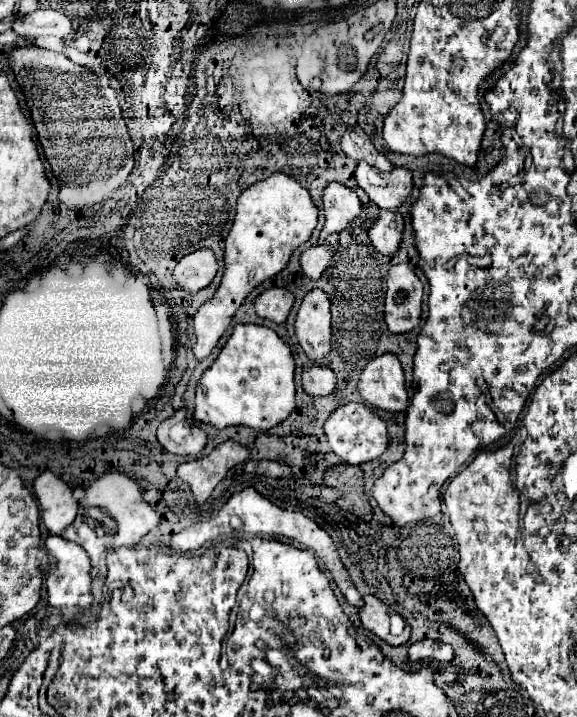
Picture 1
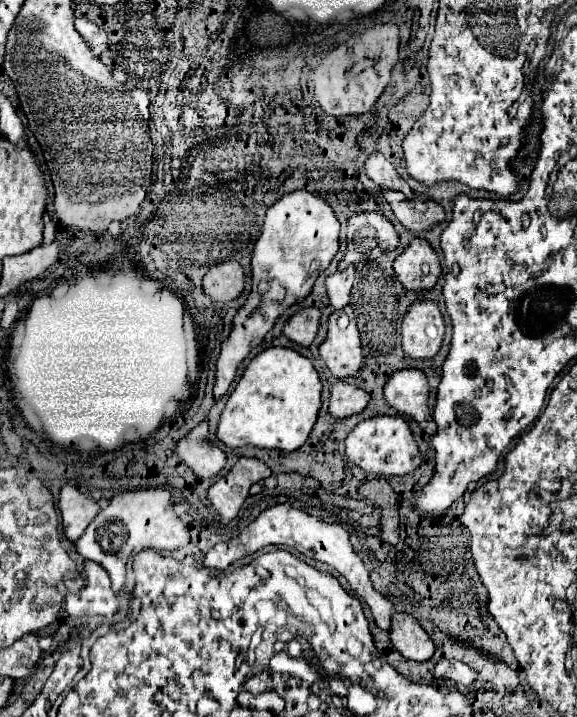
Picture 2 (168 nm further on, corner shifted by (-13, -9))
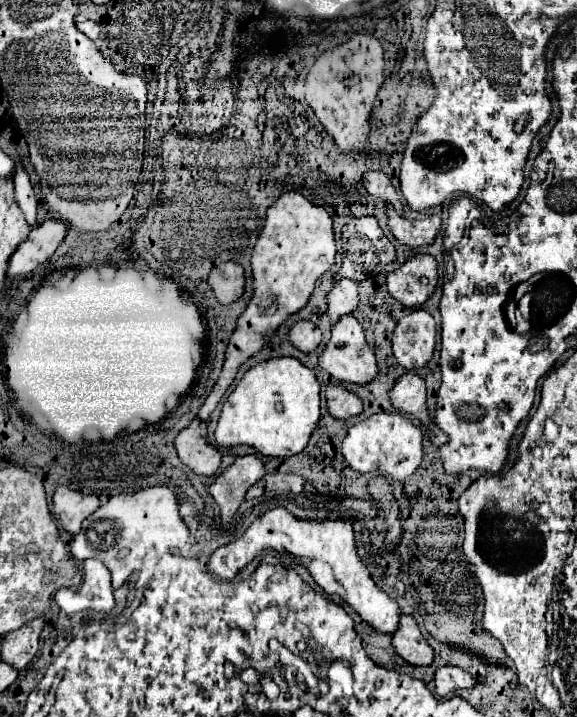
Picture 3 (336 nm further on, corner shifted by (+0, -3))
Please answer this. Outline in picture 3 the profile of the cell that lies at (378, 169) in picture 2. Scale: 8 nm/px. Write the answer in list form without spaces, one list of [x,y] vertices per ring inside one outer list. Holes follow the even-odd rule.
[[[366,172],[362,176],[362,184],[368,190],[370,196],[380,198],[382,202],[386,202],[388,206],[392,206],[398,214],[404,214],[404,206],[402,206],[402,198],[400,194],[394,190],[390,178],[384,172]]]

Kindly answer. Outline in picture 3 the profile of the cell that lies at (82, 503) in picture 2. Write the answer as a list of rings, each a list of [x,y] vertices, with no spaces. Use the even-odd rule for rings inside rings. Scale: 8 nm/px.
[[[58,486],[52,500],[54,516],[68,534],[78,534],[82,522],[100,506],[96,494],[82,494],[78,490],[70,490],[68,486]]]

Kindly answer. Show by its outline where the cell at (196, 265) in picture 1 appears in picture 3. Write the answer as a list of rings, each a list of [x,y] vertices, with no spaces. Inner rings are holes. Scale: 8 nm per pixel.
[[[232,260],[218,264],[208,278],[208,284],[212,286],[220,304],[236,302],[244,294],[244,282],[244,268]]]

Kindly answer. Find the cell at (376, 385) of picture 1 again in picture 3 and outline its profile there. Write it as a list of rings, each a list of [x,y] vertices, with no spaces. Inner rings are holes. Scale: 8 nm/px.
[[[414,372],[404,374],[390,390],[390,400],[394,408],[398,408],[400,412],[406,412],[408,416],[414,416],[422,426],[426,426],[434,446],[442,446],[444,442],[448,442],[448,436],[434,424],[434,420],[428,414],[426,386],[418,374]]]

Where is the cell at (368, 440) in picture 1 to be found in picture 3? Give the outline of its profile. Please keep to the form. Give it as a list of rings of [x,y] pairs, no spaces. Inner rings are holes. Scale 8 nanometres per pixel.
[[[374,414],[364,422],[354,424],[342,444],[342,454],[348,466],[360,474],[388,476],[404,482],[420,466],[424,456],[424,432],[410,418],[400,414]]]

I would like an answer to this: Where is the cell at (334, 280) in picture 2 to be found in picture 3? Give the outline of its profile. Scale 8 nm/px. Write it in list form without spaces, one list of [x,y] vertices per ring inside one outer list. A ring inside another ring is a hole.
[[[340,280],[328,294],[328,316],[338,322],[342,316],[352,314],[358,306],[358,286],[352,280]]]

